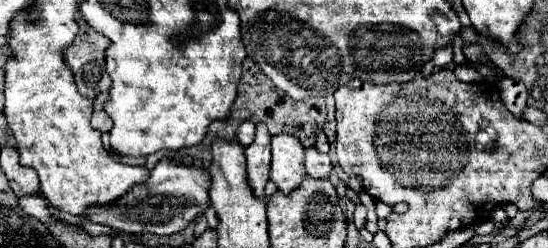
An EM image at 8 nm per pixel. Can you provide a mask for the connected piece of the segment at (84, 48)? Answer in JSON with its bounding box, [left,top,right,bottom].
[64,20,110,100]

